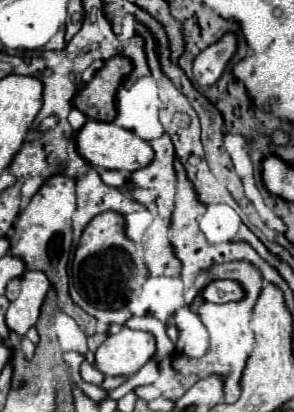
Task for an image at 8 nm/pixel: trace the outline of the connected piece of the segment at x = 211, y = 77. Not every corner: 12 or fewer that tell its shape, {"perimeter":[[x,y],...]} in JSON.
{"perimeter":[[225,33],[193,61],[195,81],[215,85],[235,53],[237,35]]}

